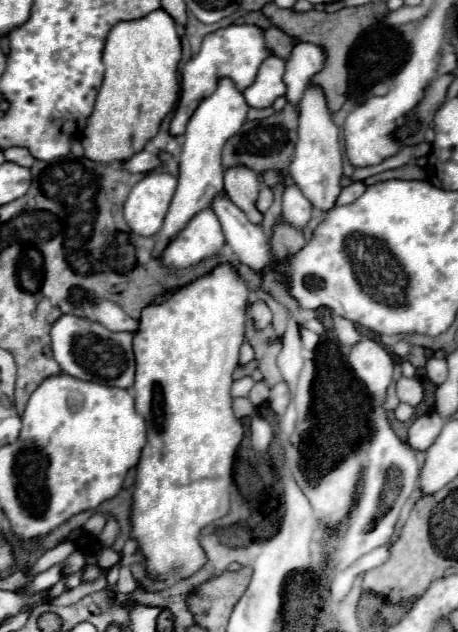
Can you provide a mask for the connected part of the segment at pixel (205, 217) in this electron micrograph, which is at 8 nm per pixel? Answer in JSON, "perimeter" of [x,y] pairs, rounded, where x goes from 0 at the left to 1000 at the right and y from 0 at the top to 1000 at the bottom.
{"perimeter":[[[448,329],[448,335],[430,335],[421,348],[395,364],[395,373],[369,386],[356,399],[356,415],[378,424],[404,424],[430,418],[443,408],[461,408],[478,402],[491,389],[491,377],[483,367],[483,354],[474,342]]]}

